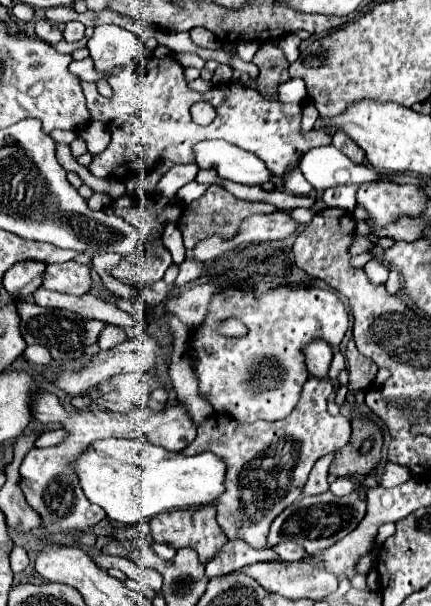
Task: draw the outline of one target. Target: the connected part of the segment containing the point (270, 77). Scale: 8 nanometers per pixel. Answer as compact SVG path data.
M263 44L253 58L253 64L259 68L259 86L261 86L263 98L275 100L277 84L281 84L289 78L289 74L287 74L289 62L287 62L283 50L273 44Z

